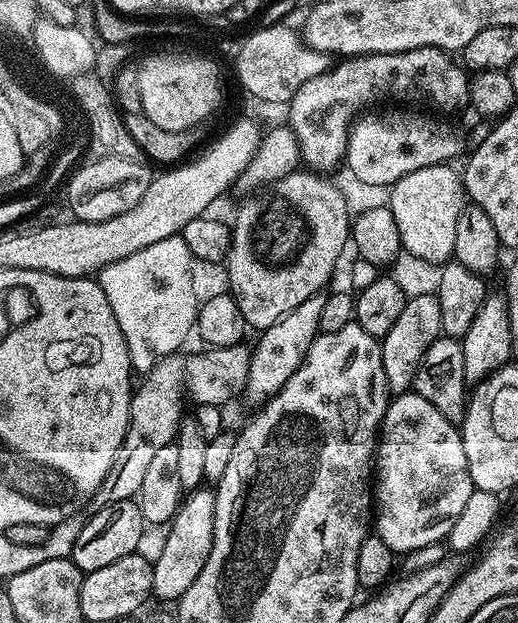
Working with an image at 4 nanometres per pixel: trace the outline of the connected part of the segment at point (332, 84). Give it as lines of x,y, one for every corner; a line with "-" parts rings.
435,47
408,49
404,53
356,55
339,62
342,63
340,65
335,64
320,77
312,77
312,81
304,81
288,104
288,126
298,138
302,163
310,169
326,169
322,167
341,164
346,158
353,119
370,105
368,103
381,95
386,99
431,103
442,111
454,111
462,106
465,108
470,98
470,81
467,72
450,59
453,58
447,52

